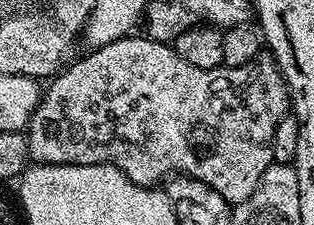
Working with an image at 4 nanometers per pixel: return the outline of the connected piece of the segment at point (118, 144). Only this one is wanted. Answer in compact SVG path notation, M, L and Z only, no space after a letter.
M129 34L119 38L110 45L100 46L87 51L87 56L82 56L78 61L67 63L45 85L42 99L38 101L36 110L32 114L30 123L25 129L24 135L26 145L30 148L30 160L40 164L111 164L121 170L132 182L136 182L145 188L158 186L163 183L171 174L185 174L193 179L212 186L223 198L229 200L231 205L239 204L262 180L264 170L274 163L272 158L272 134L276 134L276 126L280 118L288 115L292 108L290 99L290 87L286 85L286 79L278 65L274 63L269 55L259 55L257 60L248 62L244 66L235 68L220 67L212 70L200 70L196 66L188 66L184 58L180 58L174 52L169 43L161 40L151 40L145 34Z

